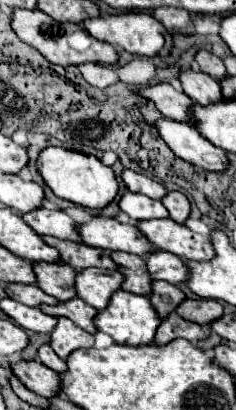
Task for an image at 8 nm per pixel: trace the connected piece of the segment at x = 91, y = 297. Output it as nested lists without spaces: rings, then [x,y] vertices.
[[[86,268],[76,274],[74,288],[76,296],[86,304],[102,310],[108,306],[112,292],[116,292],[122,284],[122,274],[118,270],[102,270],[102,268]]]

